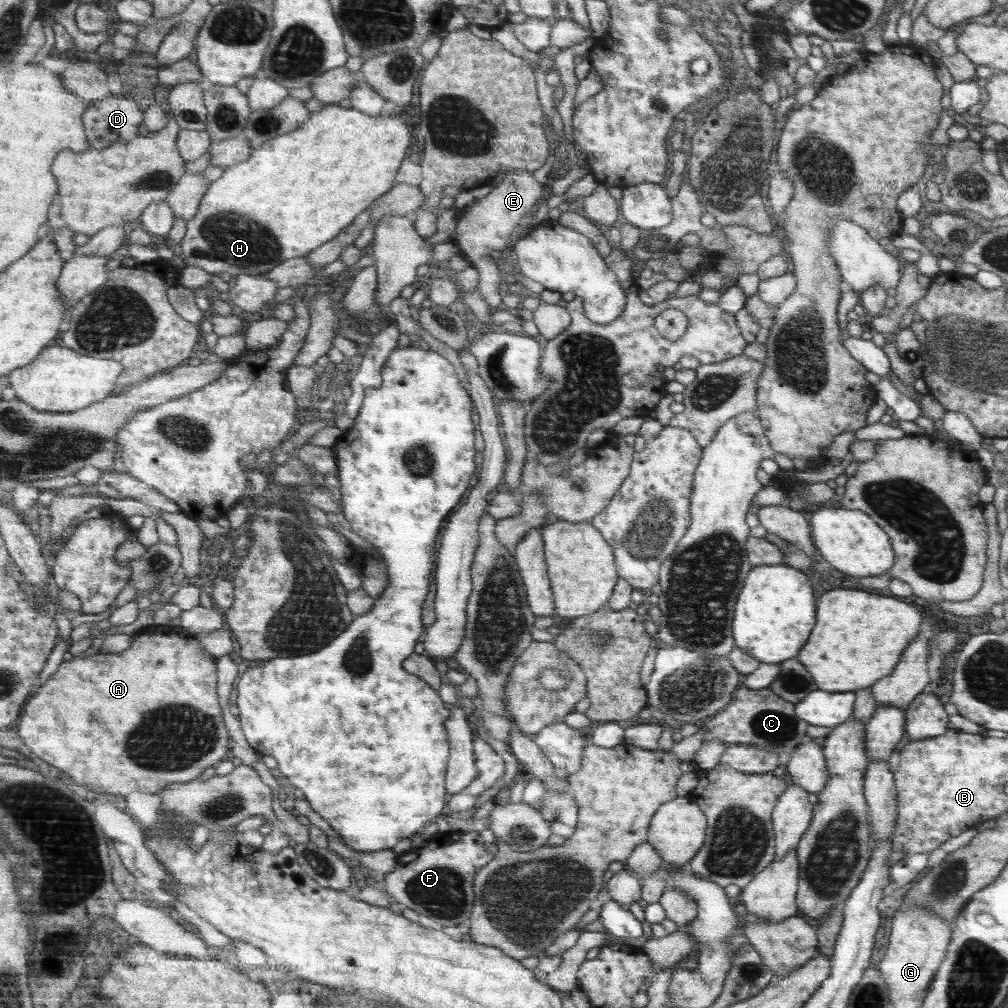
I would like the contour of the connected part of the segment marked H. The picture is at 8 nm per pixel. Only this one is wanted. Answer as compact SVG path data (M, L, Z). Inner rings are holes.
M339 104L325 105L321 110L314 111L312 116L300 128L293 130L289 134L274 138L269 142L264 142L260 148L254 148L253 154L248 157L244 162L229 166L224 169L220 178L212 181L209 184L206 194L200 201L198 210L192 220L187 222L186 232L182 242L180 243L180 252L182 252L182 259L187 266L195 266L205 270L208 273L217 275L263 275L268 273L269 270L281 265L282 262L290 258L298 258L305 256L305 254L312 253L313 250L325 245L326 242L332 241L342 229L348 228L353 224L361 213L377 200L389 192L390 188L394 188L394 178L398 174L400 162L406 158L406 150L410 144L410 130L404 124L402 114L391 117L387 114L369 115L364 114L355 108L340 107Z

